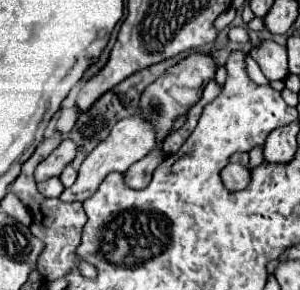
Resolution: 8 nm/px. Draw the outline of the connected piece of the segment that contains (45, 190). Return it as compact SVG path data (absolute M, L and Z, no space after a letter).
M48 178L44 182L38 182L38 190L40 190L40 194L44 194L48 198L58 198L62 194L64 186L62 186L60 178Z

